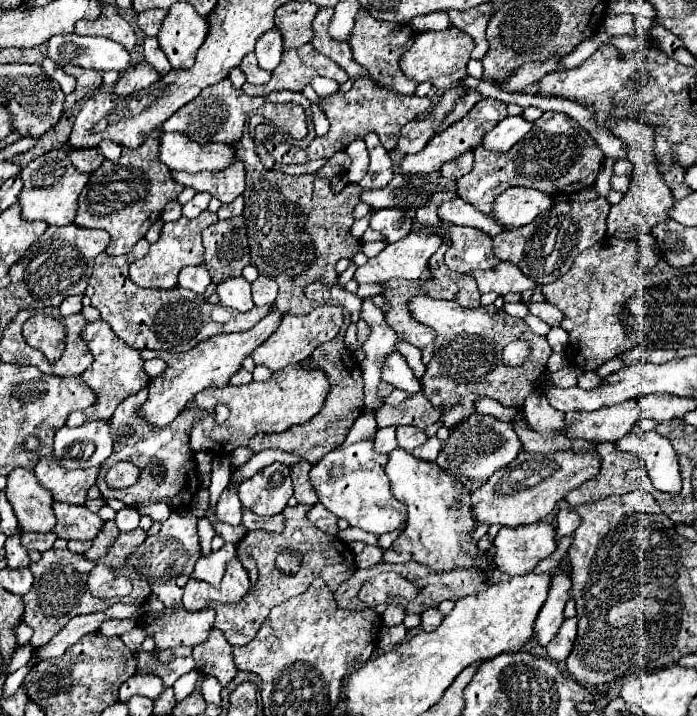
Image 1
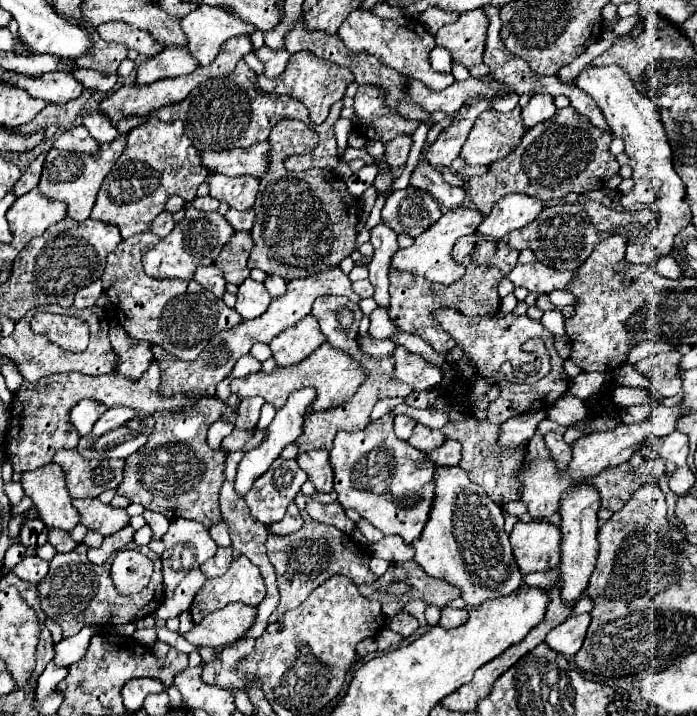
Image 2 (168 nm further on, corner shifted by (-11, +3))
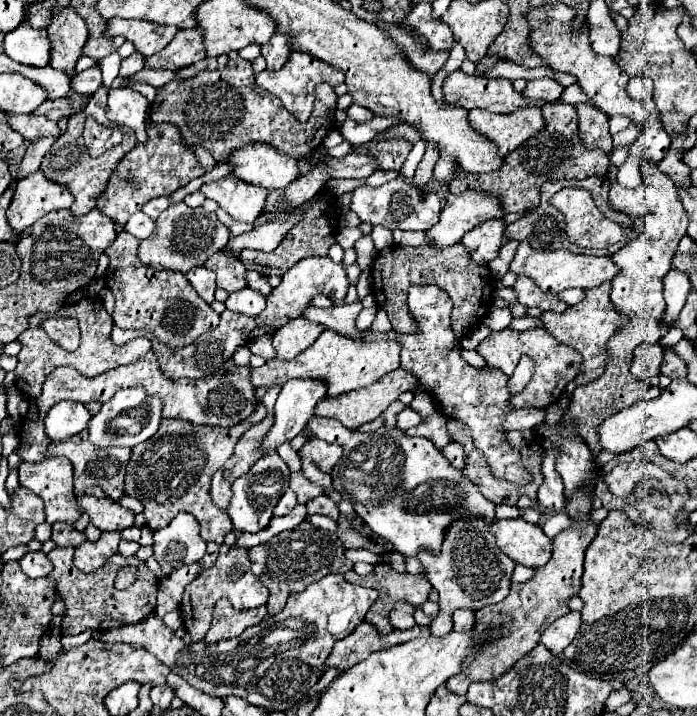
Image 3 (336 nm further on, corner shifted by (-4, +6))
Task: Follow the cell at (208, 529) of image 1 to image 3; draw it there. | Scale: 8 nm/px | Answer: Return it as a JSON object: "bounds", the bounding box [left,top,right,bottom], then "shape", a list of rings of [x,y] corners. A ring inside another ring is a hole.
{"bounds":[157,562,203,618],"shape":[[[195,562],[189,566],[181,566],[175,572],[171,572],[167,578],[159,582],[159,598],[157,598],[157,618],[163,618],[167,612],[173,612],[181,604],[181,596],[185,586],[201,572],[203,568]]]}

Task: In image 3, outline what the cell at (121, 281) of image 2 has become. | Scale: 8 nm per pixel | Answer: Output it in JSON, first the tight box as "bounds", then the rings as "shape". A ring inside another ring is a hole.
{"bounds":[105,232,219,348],"shape":[[[119,232],[117,240],[107,248],[109,268],[105,282],[115,296],[113,322],[119,328],[147,328],[169,348],[181,348],[195,342],[203,332],[219,324],[219,314],[193,290],[185,274],[173,270],[153,270],[137,258],[139,238]]]}

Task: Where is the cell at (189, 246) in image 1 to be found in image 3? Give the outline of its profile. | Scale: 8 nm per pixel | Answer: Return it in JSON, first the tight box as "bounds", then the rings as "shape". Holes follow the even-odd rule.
{"bounds":[139,202,229,274],"shape":[[[183,202],[171,204],[155,220],[155,232],[141,242],[139,260],[155,270],[177,270],[185,274],[195,266],[203,266],[209,256],[223,250],[229,236],[229,230],[215,214],[209,214],[203,208],[189,208]]]}

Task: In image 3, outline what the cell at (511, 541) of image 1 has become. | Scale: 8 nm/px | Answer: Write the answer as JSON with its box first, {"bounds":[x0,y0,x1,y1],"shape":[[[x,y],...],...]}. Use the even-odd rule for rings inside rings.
{"bounds":[493,518,553,568],"shape":[[[523,518],[495,520],[493,534],[497,534],[497,546],[501,552],[517,564],[539,568],[551,560],[553,542],[537,524],[529,524]]]}

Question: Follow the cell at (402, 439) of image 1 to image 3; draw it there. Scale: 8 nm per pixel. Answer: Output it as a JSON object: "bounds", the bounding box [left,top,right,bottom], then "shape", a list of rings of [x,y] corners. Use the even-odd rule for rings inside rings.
{"bounds":[405,410,451,450],"shape":[[[437,410],[431,416],[427,416],[419,426],[407,430],[405,434],[407,436],[423,436],[423,438],[431,440],[441,450],[443,446],[447,446],[451,442],[449,434],[447,434],[447,428],[445,428],[445,422],[447,422],[447,418]]]}

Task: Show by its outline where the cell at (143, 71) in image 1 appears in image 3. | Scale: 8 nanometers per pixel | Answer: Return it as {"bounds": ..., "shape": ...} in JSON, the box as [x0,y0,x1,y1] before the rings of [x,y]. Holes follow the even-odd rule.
{"bounds":[145,28,205,70],"shape":[[[199,28],[179,30],[167,48],[145,60],[145,68],[169,68],[179,70],[205,58],[203,34]]]}

